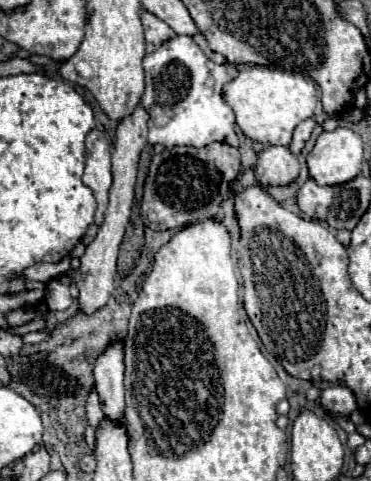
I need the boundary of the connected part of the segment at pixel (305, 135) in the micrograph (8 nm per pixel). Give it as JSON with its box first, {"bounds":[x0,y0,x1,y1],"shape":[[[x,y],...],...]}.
{"bounds":[289,118,315,154],"shape":[[[313,118],[303,120],[303,122],[295,128],[295,132],[293,132],[293,140],[291,140],[291,144],[289,144],[289,150],[291,150],[293,154],[299,154],[299,152],[301,152],[303,144],[309,140],[313,128],[315,128],[315,120],[313,120]]]}

